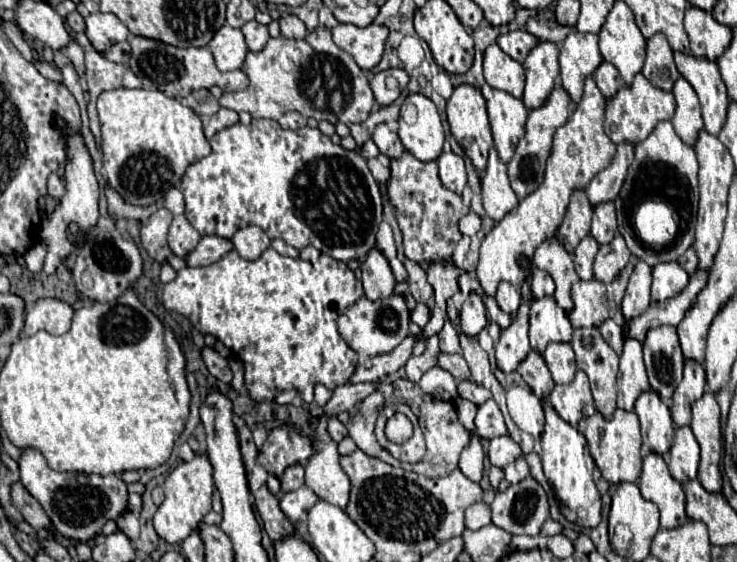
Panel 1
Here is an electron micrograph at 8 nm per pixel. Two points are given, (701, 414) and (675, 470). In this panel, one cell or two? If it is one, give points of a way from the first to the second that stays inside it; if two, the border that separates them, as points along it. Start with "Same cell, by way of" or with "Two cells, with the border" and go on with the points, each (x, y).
Two cells, with the border (690, 425), (690, 428), (692, 428), (692, 432), (694, 433), (694, 436), (696, 437), (696, 440), (698, 441), (701, 450), (697, 479)

